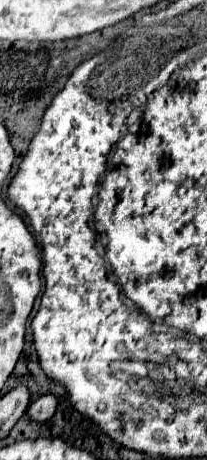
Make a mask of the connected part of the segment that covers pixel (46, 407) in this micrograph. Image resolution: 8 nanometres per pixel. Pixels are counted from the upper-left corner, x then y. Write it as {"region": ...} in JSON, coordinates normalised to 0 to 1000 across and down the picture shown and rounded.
{"region":[[[208,859],[188,863],[179,872],[159,872],[130,889],[130,902],[140,902],[140,915],[169,915],[169,920],[208,920],[208,915],[237,915],[266,898],[266,885],[275,885],[275,867],[256,859]]]}

